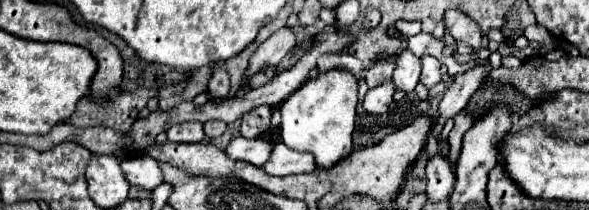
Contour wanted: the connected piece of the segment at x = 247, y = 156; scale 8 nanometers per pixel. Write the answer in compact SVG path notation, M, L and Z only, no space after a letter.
M238 136L234 138L228 148L226 148L226 154L232 158L232 160L242 160L242 162L250 162L254 166L262 166L270 152L272 152L272 144L264 138L254 138L254 140L246 140L244 136Z

